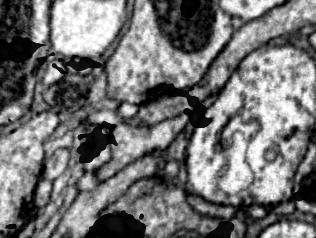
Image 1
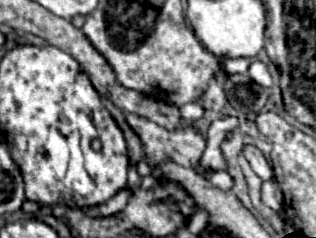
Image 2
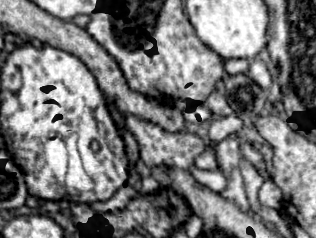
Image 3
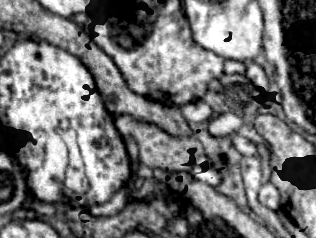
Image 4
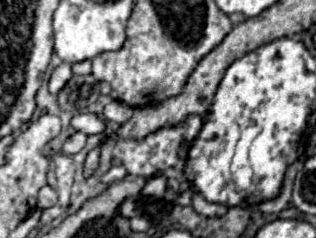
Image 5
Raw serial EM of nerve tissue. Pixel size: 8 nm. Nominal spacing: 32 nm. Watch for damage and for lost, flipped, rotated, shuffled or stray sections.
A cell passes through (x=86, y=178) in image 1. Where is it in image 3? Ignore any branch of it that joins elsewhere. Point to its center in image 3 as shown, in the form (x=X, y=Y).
(x=213, y=179)

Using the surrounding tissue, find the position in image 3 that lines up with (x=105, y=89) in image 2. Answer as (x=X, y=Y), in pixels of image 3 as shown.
(x=109, y=89)

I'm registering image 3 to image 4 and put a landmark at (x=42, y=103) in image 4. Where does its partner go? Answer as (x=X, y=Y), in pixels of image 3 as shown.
(x=45, y=108)

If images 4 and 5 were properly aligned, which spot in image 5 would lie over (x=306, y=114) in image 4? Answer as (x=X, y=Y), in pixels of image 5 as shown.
(x=9, y=114)

